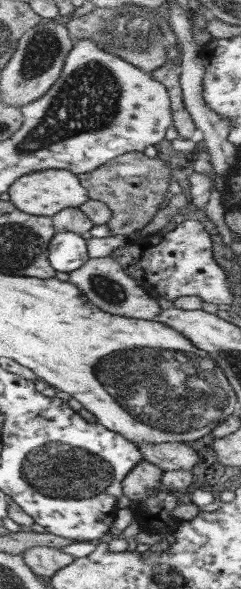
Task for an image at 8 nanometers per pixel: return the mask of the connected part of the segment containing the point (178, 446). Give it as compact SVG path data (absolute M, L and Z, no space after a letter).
M137 442L137 447L143 451L146 460L155 463L164 470L191 470L199 455L197 451L186 442L165 442L155 444L155 442Z

